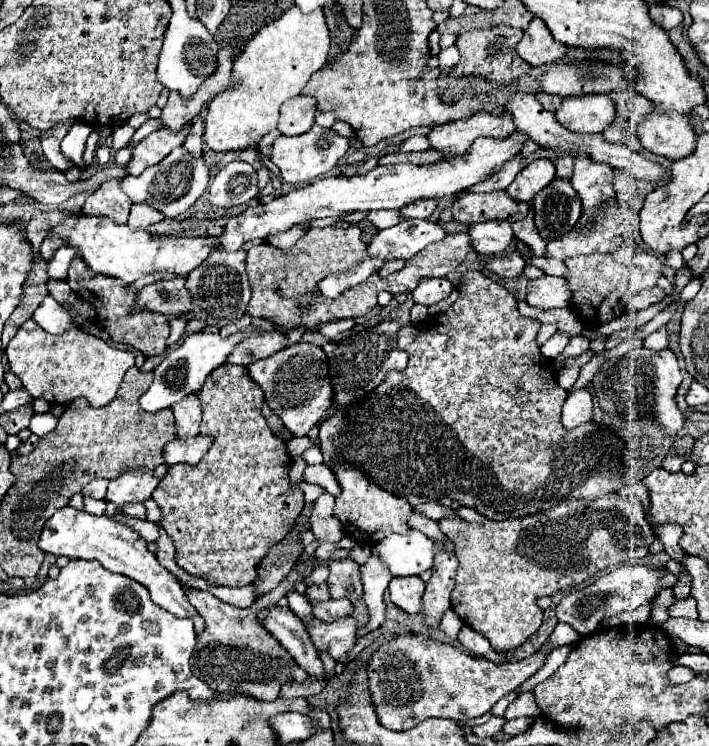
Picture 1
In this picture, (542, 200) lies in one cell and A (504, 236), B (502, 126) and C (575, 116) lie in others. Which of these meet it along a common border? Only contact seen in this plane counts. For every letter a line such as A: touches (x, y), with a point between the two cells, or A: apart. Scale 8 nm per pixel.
A: apart
B: apart
C: apart

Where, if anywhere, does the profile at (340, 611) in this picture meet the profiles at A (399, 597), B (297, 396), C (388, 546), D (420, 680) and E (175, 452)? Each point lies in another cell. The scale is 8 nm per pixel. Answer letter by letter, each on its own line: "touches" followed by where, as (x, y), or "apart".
A: apart
B: apart
C: apart
D: apart
E: apart

